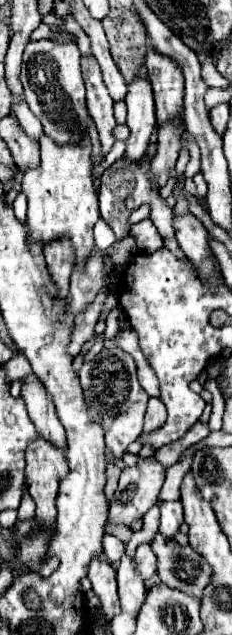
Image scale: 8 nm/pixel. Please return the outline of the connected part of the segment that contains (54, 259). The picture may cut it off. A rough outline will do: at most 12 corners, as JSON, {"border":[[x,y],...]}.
{"border":[[65,243],[43,249],[59,299],[67,297],[73,251]]}

